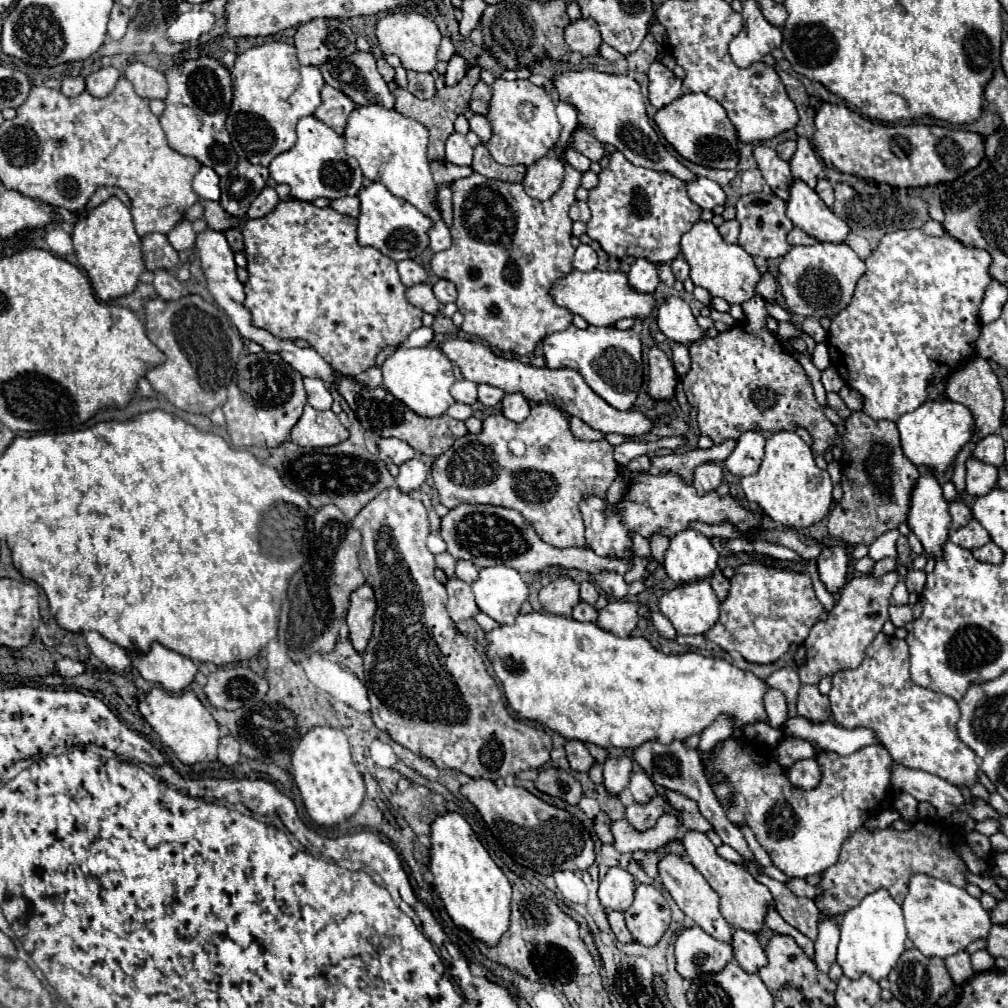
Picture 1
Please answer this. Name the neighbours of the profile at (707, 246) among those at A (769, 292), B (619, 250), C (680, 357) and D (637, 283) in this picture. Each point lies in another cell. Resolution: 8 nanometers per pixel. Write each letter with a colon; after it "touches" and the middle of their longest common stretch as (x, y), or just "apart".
A: touches (758, 281)
B: touches (683, 235)
C: apart
D: apart

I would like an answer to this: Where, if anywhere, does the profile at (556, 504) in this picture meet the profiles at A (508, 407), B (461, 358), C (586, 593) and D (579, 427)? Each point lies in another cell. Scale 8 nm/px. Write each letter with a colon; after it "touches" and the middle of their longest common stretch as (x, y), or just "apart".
A: touches (512, 419)
B: touches (554, 404)
C: apart
D: touches (578, 437)

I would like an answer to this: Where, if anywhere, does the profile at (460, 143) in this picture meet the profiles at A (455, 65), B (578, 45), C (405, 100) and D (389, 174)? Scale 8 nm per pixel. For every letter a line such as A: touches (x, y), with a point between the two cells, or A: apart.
A: apart
B: apart
C: touches (444, 144)
D: apart

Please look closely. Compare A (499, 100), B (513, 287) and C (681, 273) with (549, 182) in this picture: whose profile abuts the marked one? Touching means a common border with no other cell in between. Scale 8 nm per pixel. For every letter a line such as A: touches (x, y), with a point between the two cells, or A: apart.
A: touches (539, 159)
B: touches (552, 195)
C: apart

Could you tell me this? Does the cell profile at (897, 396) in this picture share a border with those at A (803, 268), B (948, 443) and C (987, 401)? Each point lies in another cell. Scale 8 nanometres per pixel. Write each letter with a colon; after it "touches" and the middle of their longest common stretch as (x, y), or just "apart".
A: touches (853, 292)
B: touches (917, 406)
C: touches (954, 370)

